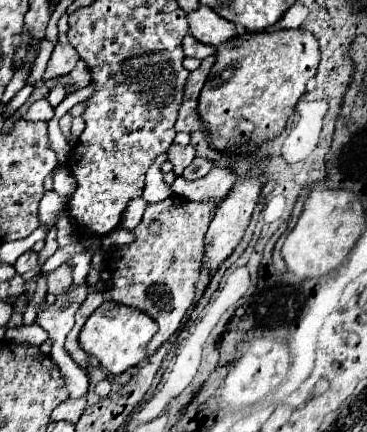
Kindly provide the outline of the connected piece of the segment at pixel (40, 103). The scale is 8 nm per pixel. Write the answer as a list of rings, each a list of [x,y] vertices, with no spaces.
[[[46,98],[32,102],[24,114],[24,118],[28,118],[28,120],[44,120],[44,122],[48,122],[52,116],[54,116],[54,108],[50,106],[50,102]]]

